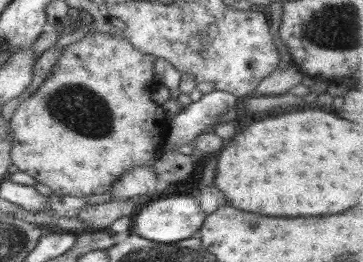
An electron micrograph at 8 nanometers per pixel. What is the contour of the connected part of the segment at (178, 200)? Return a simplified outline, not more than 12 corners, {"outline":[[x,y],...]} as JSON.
{"outline":[[156,196],[134,233],[157,243],[194,237],[206,212],[196,197]]}

